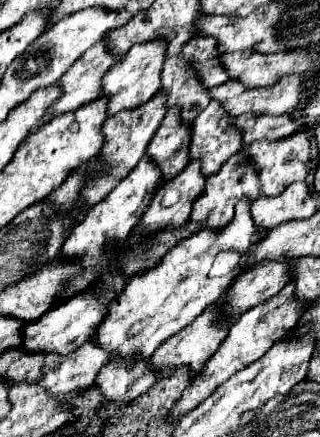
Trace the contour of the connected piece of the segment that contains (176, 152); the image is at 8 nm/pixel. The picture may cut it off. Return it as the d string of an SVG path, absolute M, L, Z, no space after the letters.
M170 108L162 120L162 126L154 134L146 150L152 160L164 172L164 180L180 174L188 160L188 124L180 124L180 112Z

